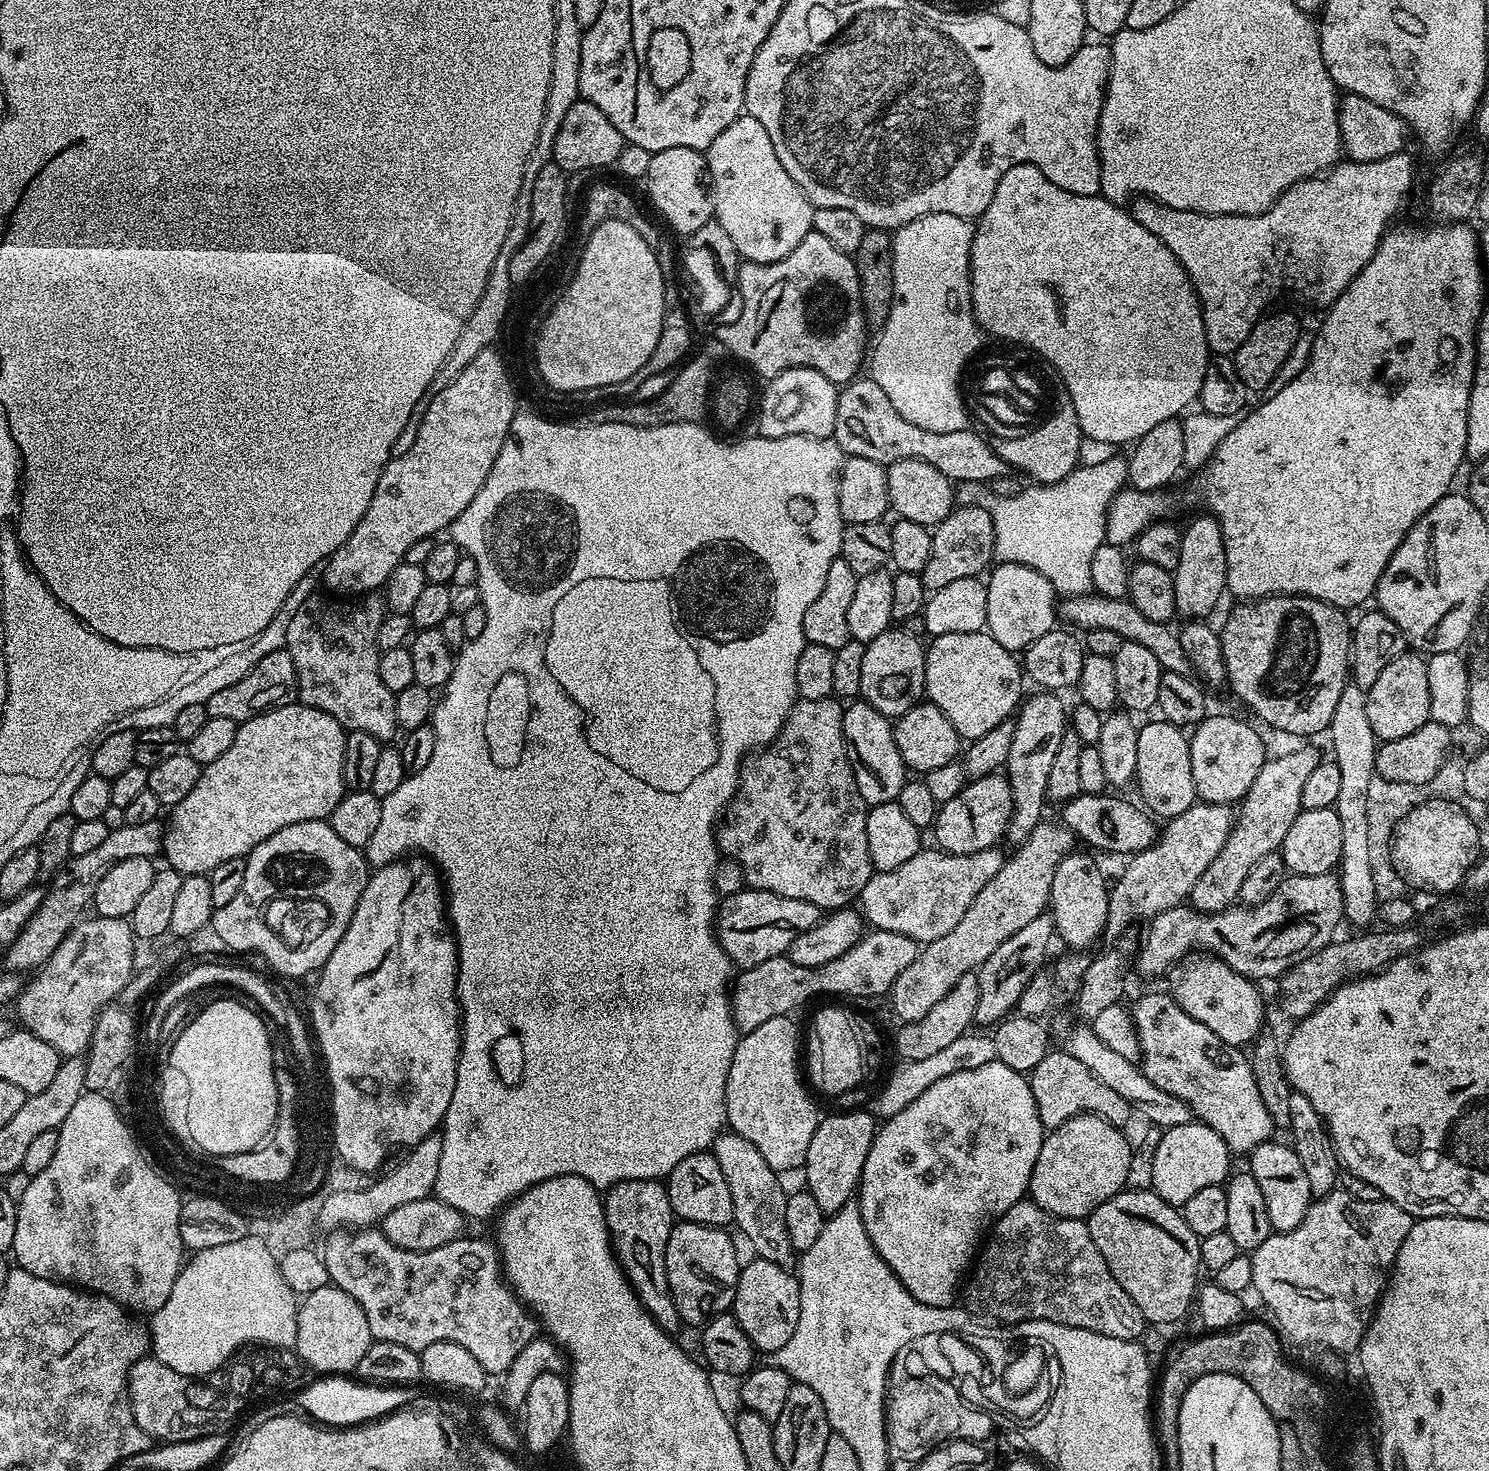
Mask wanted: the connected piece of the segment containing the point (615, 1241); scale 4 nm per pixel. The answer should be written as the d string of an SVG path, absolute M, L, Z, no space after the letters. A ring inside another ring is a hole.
M627 1180L607 1189L602 1199L613 1249L640 1304L665 1332L676 1334L682 1321L666 1278L666 1242L670 1242L674 1223L667 1187L658 1180Z

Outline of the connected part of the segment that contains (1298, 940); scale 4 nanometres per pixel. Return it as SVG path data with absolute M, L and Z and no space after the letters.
M1335 871L1317 876L1289 875L1266 898L1266 902L1251 906L1233 906L1225 912L1198 912L1188 906L1162 910L1158 915L1147 921L1148 929L1138 944L1138 951L1134 961L1135 971L1140 971L1144 976L1160 976L1164 971L1180 963L1185 956L1196 950L1207 950L1213 956L1225 960L1235 972L1248 977L1253 982L1272 980L1284 975L1306 958L1310 958L1327 944L1333 943L1337 935L1336 927L1344 920L1344 899L1339 875Z

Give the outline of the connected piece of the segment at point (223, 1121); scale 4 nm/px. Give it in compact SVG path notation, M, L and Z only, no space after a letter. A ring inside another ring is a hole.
M220 1000L212 1005L206 1006L200 1012L200 1020L188 1028L188 1032L182 1032L179 1038L174 1041L172 1049L176 1052L176 1064L180 1064L180 1069L184 1071L184 1076L188 1076L188 1084L192 1084L192 1112L188 1112L188 1120L192 1120L192 1136L200 1140L200 1145L204 1146L204 1154L210 1156L224 1156L242 1154L257 1147L269 1135L276 1125L276 1112L279 1109L278 1090L275 1088L275 1070L272 1064L272 1044L269 1040L270 1031L265 1021L255 1016L249 1005L240 1005L232 1000Z

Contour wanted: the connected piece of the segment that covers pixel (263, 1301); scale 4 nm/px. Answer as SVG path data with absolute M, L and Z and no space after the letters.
M247 1240L245 1243L229 1245L227 1248L214 1246L210 1250L202 1250L195 1253L181 1267L178 1278L174 1282L174 1290L170 1290L170 1298L166 1298L166 1302L162 1302L162 1306L156 1312L151 1313L150 1320L150 1352L156 1357L158 1362L162 1362L166 1366L170 1366L170 1370L178 1370L178 1374L186 1374L187 1376L195 1376L203 1378L211 1372L216 1372L225 1364L233 1359L232 1356L239 1350L243 1344L272 1344L273 1349L288 1350L296 1343L296 1313L298 1309L297 1297L292 1292L290 1286L283 1280L282 1274L273 1272L272 1260L269 1259L268 1252L261 1247L256 1240Z

